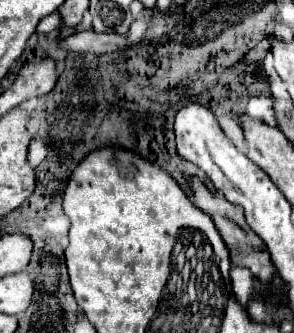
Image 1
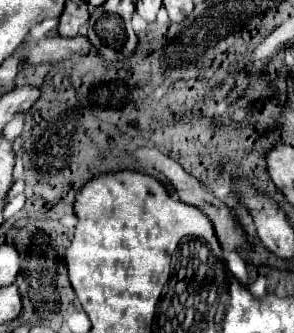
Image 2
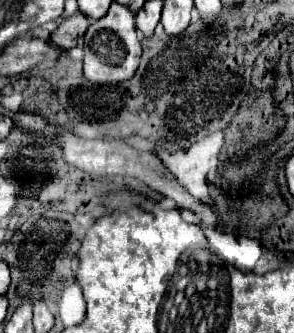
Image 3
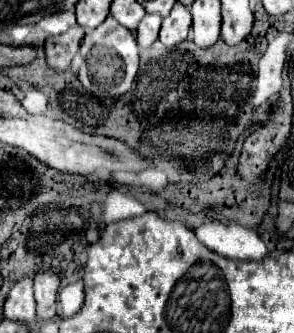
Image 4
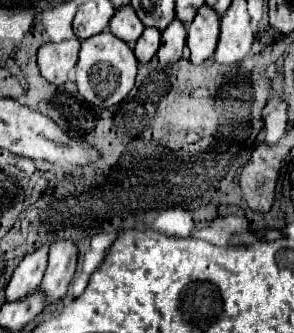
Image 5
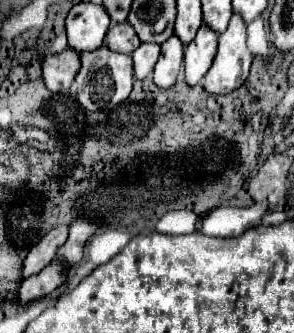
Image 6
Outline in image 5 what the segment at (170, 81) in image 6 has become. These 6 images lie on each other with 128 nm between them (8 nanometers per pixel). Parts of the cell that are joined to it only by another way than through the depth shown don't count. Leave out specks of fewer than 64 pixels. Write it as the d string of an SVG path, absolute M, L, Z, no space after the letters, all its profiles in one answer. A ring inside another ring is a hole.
M174 20L164 32L162 32L162 44L158 50L158 60L162 66L170 66L178 62L184 54L186 46L186 28L182 22Z

